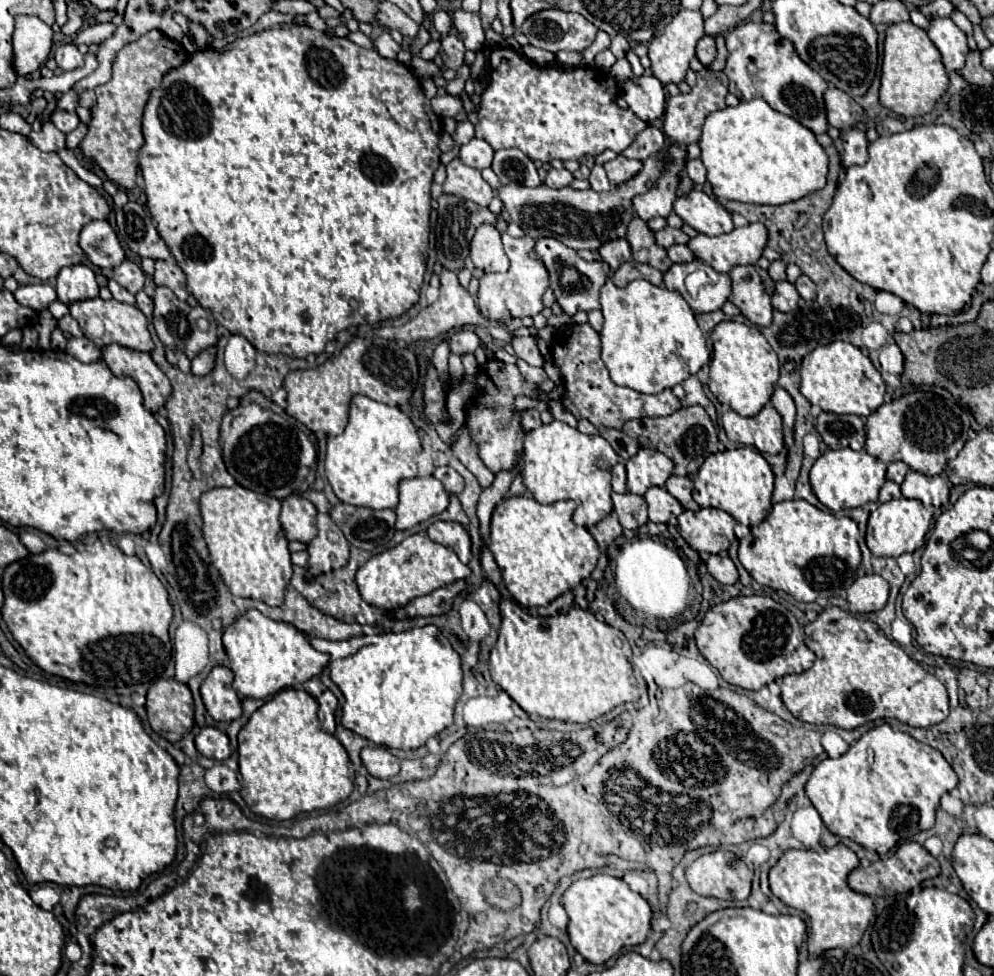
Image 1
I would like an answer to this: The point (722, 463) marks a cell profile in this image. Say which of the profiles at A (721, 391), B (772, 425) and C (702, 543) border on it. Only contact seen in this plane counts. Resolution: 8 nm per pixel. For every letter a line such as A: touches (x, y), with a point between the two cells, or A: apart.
A: apart
B: touches (750, 446)
C: touches (720, 509)

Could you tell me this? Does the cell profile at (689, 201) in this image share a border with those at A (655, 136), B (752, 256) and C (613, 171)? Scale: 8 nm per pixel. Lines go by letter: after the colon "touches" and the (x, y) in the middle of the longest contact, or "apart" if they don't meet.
A: apart
B: touches (716, 235)
C: apart

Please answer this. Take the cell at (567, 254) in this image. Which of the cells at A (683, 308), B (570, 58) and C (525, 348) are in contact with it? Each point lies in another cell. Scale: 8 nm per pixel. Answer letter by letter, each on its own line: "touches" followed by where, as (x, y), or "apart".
A: touches (599, 292)
B: apart
C: apart

